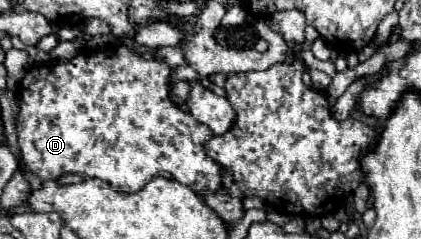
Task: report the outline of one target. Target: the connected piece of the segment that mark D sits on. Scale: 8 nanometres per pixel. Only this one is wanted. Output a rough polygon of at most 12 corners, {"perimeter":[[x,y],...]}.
{"perimeter":[[125,45],[31,67],[17,137],[41,181],[223,191],[213,133]]}

